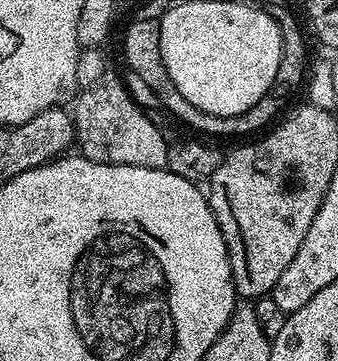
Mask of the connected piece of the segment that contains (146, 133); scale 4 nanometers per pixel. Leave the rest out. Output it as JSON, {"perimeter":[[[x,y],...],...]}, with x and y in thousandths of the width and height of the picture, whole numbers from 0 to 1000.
{"perimeter":[[[308,219],[254,235],[266,241],[246,238],[213,285],[216,382],[243,404],[240,427],[278,452],[488,465],[503,407],[464,346],[408,299],[405,280],[355,222]]]}

